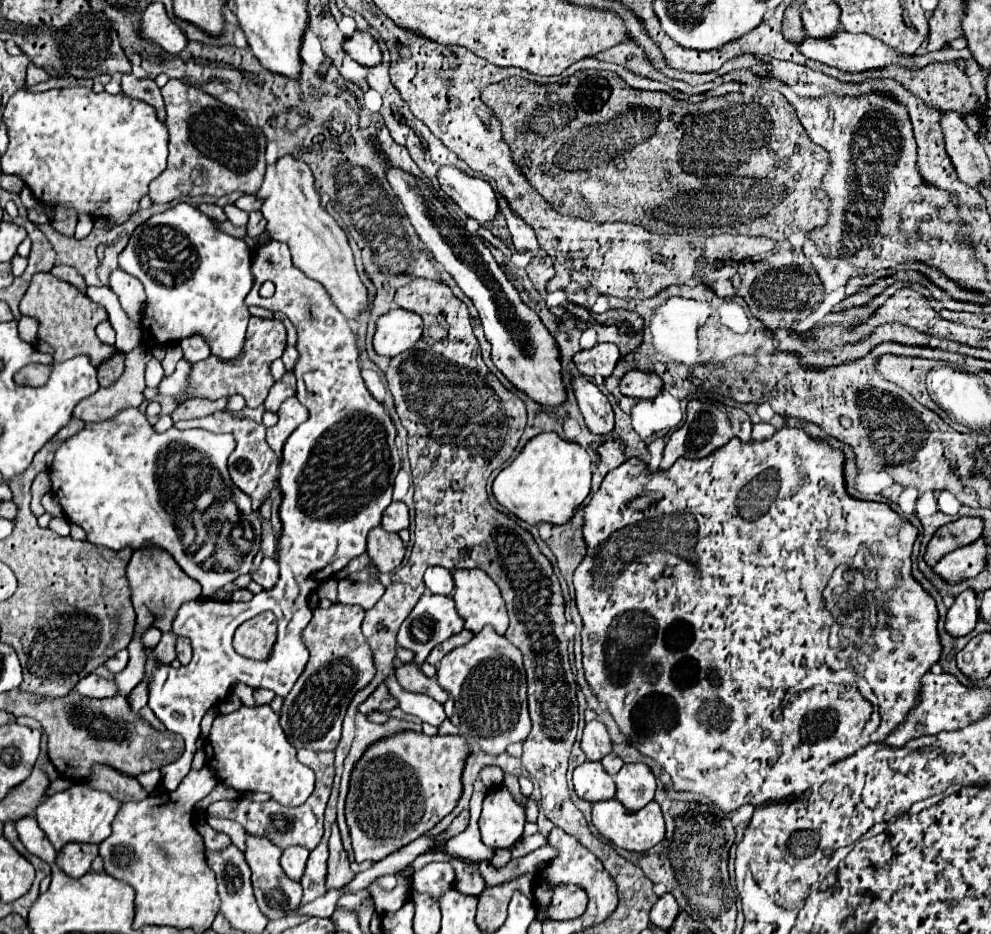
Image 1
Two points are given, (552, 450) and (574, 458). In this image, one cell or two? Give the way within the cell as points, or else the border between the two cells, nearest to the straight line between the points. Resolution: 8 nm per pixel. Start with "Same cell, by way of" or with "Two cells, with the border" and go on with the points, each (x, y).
Same cell, by way of (562, 458)

